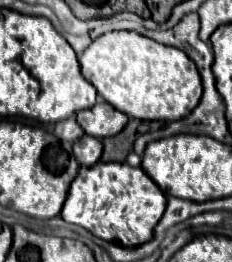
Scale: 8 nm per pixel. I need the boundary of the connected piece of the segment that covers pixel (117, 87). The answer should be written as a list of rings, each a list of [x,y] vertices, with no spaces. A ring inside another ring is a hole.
[[[106,32],[96,38],[80,56],[82,76],[98,90],[98,94],[116,110],[138,120],[180,120],[186,118],[200,102],[202,82],[196,64],[178,48],[154,42],[138,32]]]

